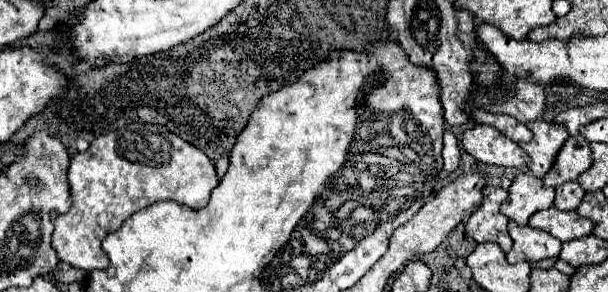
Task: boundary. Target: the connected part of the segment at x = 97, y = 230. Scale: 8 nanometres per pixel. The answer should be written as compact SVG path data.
M131 124L99 136L85 152L77 152L71 158L69 184L73 206L67 214L55 218L53 248L59 260L73 268L85 272L105 270L109 258L101 250L101 242L107 234L119 230L131 214L161 200L175 200L199 210L207 206L217 182L207 154L159 124Z

